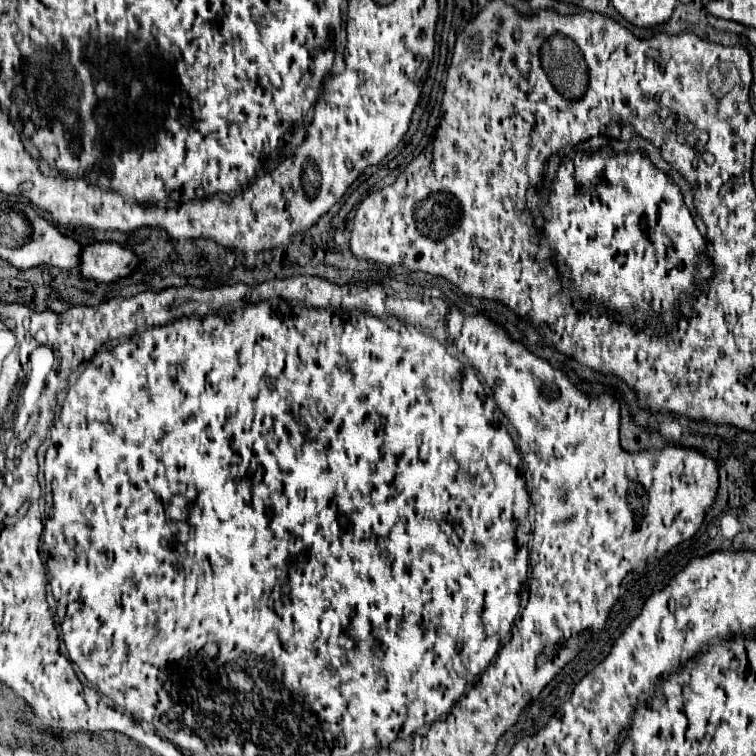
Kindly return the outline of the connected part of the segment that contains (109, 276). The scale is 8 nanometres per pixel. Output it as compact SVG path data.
M112 242L88 244L82 248L78 274L84 280L116 282L128 276L138 266L138 258L128 250Z

